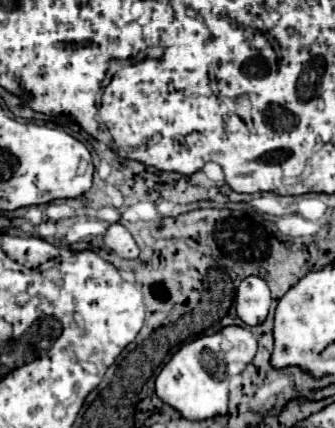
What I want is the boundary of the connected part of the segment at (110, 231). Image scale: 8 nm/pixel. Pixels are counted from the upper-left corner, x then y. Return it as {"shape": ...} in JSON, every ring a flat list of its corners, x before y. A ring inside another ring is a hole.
{"shape":[[111,224,105,232,105,246,121,258,137,258,139,248,123,224]]}

